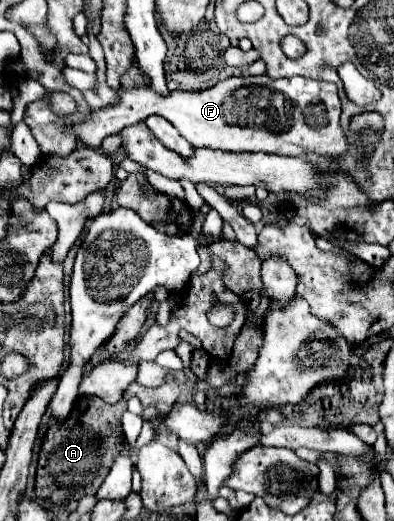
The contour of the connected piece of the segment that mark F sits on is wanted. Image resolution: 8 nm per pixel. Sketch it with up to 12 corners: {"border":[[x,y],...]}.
{"border":[[229,77],[119,89],[79,143],[161,115],[193,147],[341,157],[337,87]]}

